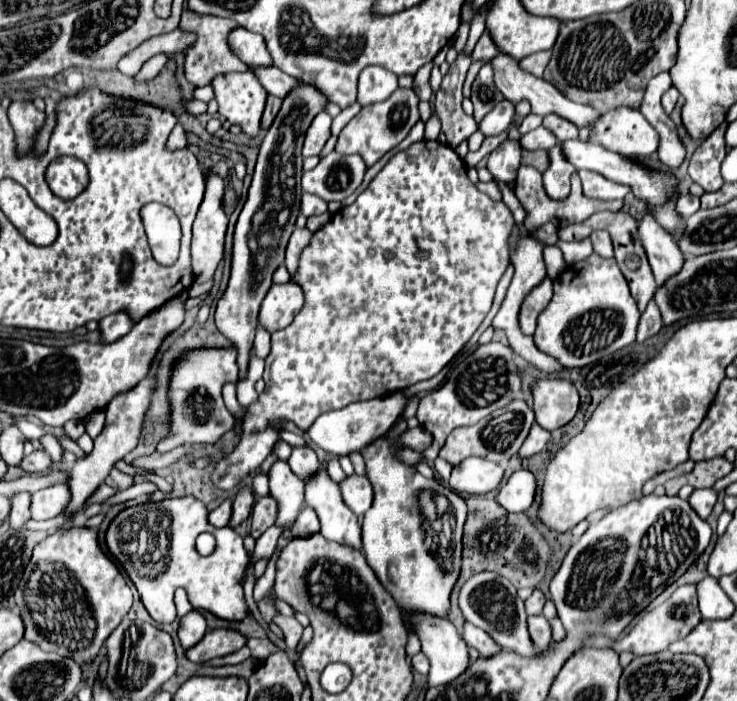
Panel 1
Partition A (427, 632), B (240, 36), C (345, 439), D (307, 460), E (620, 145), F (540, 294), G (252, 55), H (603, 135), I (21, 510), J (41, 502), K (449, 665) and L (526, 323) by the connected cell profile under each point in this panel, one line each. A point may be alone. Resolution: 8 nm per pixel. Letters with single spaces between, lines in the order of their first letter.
A K
B G
C
D
E H
F L
I
J

